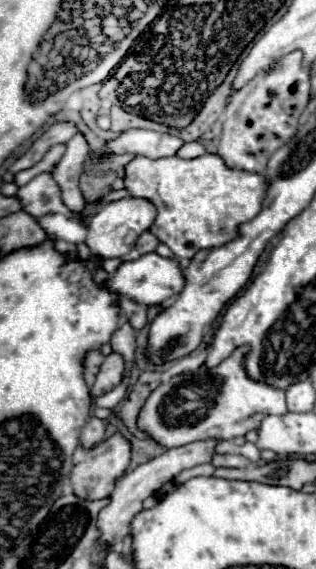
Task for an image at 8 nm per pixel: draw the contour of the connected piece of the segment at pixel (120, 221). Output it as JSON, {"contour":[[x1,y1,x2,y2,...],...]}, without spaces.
{"contour":[[121,199,115,203,109,203,99,209,99,213,89,221,87,227,87,247,91,249,91,255,101,259,113,259,113,257,125,257,139,239,141,233,145,233,155,221,155,207,145,199]]}

